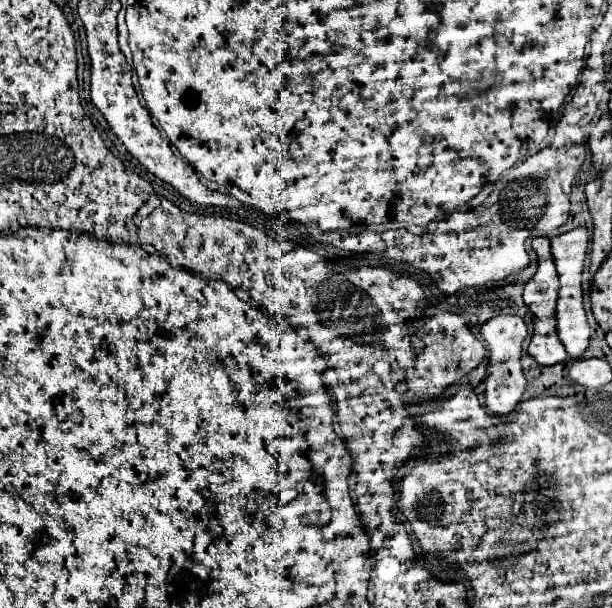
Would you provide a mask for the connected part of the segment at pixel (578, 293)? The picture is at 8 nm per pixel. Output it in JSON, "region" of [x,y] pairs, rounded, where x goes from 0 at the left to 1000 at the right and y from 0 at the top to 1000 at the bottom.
{"region":[[[941,372],[938,378],[915,385],[908,391],[902,391],[902,421],[908,431],[908,444],[915,454],[915,490],[908,500],[908,543],[912,543],[912,556],[922,566],[928,586],[948,589],[954,582],[954,576],[961,572],[961,559],[964,559],[964,536],[958,526],[958,513],[951,503],[951,441],[954,441],[954,424],[958,424],[958,408],[961,408],[961,378],[958,372]]]}

